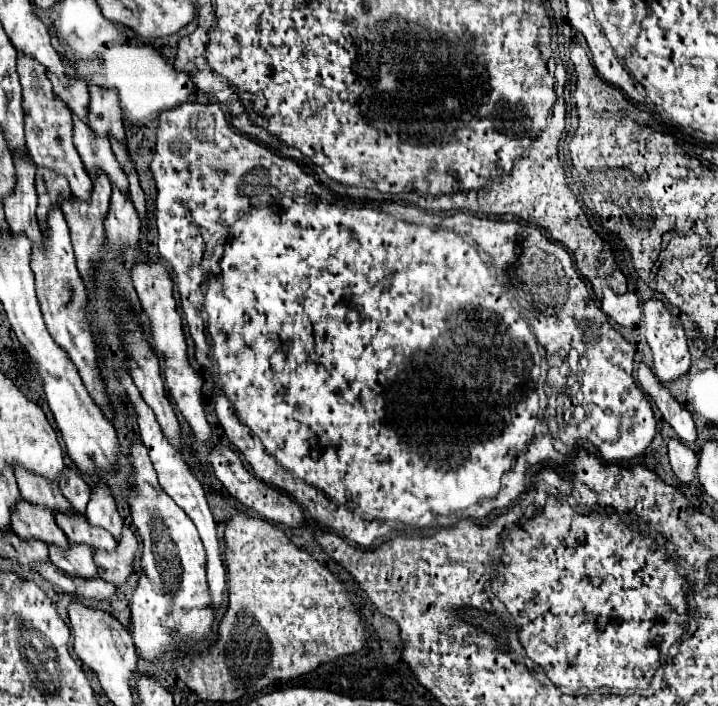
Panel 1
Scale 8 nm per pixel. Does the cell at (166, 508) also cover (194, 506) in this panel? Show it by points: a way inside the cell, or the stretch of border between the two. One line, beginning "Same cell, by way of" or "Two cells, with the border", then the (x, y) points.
Two cells, with the border (138, 437), (147, 447), (151, 462), (157, 471), (161, 488), (185, 510), (197, 527), (207, 553), (208, 585)

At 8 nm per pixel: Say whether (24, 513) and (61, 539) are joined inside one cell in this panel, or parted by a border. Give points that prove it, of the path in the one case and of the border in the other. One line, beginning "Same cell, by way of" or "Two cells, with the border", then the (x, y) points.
Same cell, by way of (42, 522)

